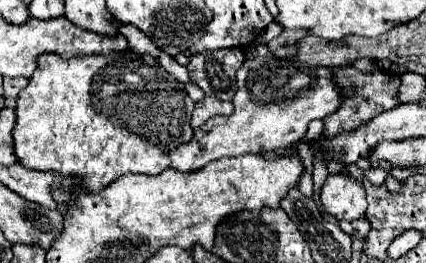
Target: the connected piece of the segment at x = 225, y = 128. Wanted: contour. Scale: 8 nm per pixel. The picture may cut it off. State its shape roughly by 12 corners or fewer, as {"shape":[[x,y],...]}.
{"shape":[[250,58],[234,114],[212,118],[172,168],[280,150],[338,110],[334,70]]}

